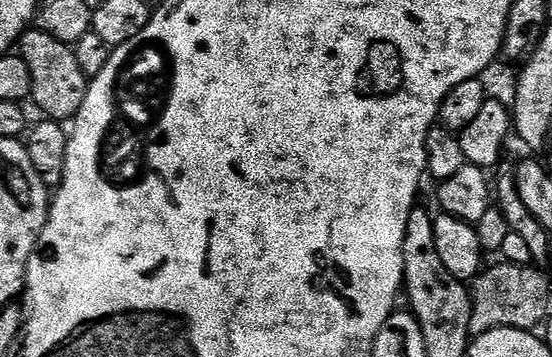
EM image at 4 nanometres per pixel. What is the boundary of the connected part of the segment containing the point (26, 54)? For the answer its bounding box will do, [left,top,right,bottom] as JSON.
[19,28,90,124]

